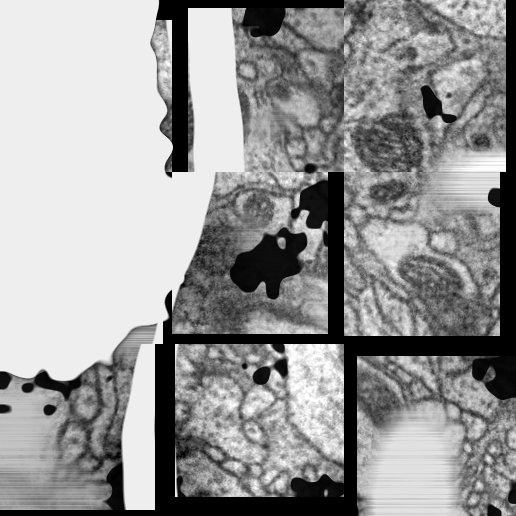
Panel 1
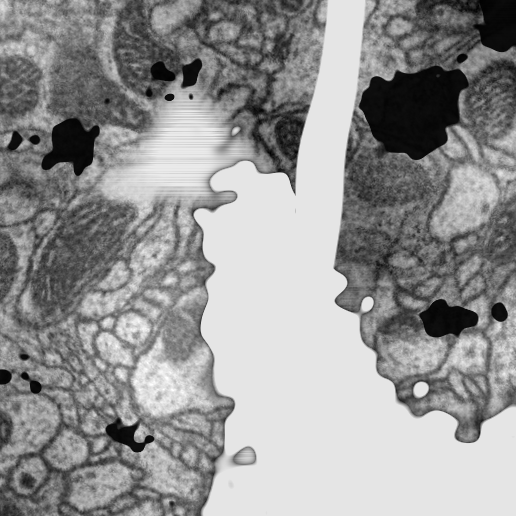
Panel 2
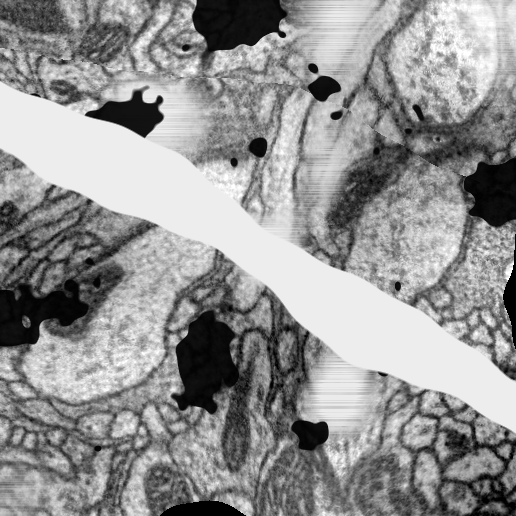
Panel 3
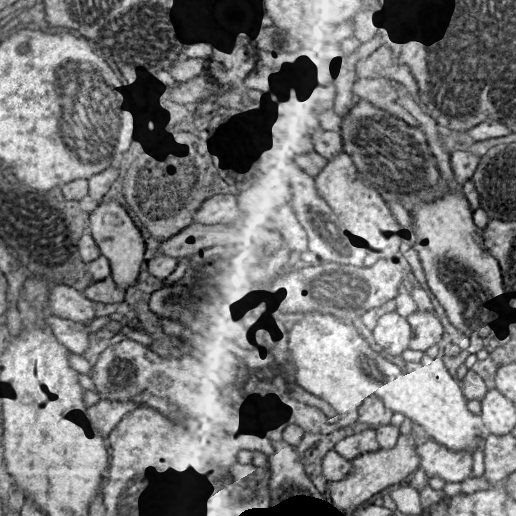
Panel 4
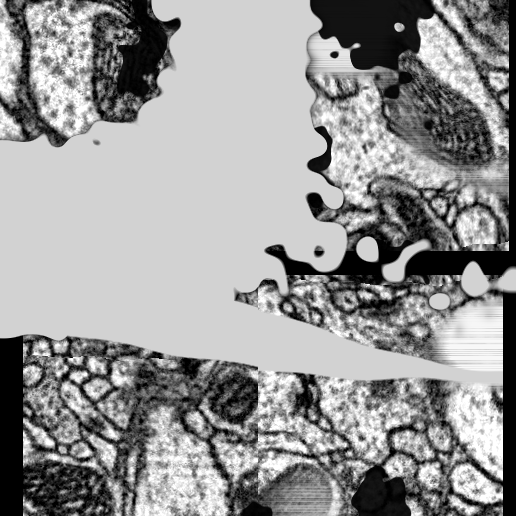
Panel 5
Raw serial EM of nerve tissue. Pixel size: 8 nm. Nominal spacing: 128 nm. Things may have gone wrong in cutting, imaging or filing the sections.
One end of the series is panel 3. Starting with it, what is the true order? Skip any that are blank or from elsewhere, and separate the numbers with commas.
3, 1, 2, 4, 5

